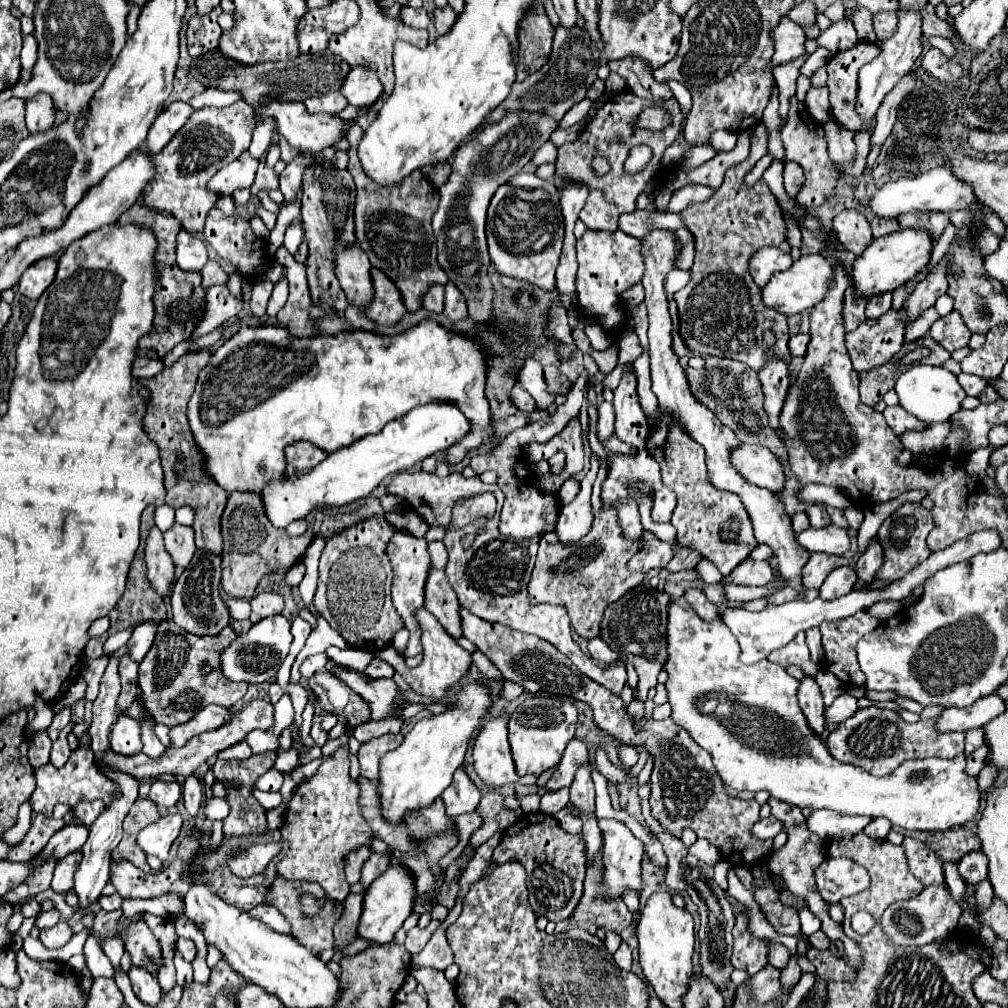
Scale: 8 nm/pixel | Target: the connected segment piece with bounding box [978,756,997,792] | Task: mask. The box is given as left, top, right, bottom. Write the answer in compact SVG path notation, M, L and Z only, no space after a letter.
M989 756L986 758L986 766L981 770L978 776L978 785L981 791L988 791L997 777L997 768L989 762Z

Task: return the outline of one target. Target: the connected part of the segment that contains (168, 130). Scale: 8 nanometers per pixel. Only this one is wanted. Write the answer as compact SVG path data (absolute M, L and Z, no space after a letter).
M173 102L169 104L151 124L151 130L143 142L143 152L155 156L163 150L163 146L175 136L175 132L187 122L193 108L187 102Z

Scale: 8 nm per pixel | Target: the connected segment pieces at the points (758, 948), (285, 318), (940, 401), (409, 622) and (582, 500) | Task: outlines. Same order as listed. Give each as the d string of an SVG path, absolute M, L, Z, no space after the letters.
M743 912L737 914L737 918L735 918L733 938L735 938L735 946L733 946L731 962L735 968L741 968L749 974L757 974L759 970L763 970L769 964L767 962L769 940L757 938L747 930L747 916Z
M279 248L281 262L287 268L287 280L289 280L289 300L277 313L279 322L287 326L287 330L293 336L309 338L315 336L313 322L309 322L309 308L311 308L311 294L307 288L305 278L305 264L299 264L287 248Z
M919 364L903 372L895 384L895 392L899 394L899 404L919 420L927 424L935 422L947 422L955 412L959 412L961 402L965 400L965 392L957 382L957 376L945 370L943 366L927 366Z
M395 532L391 538L391 544L387 548L389 560L391 560L391 568L393 568L393 586L391 586L391 600L395 610L399 612L401 620L405 620L405 628L409 630L409 642L405 648L405 658L407 656L417 656L421 654L421 628L419 622L415 618L415 612L419 608L423 608L425 604L425 582L427 582L427 574L431 570L431 560L429 560L429 552L427 552L427 542L415 540L413 536L403 536L403 532Z
M593 454L591 456L591 470L581 480L579 494L575 496L575 500L571 504L563 506L561 512L559 512L557 534L559 534L561 540L579 540L583 536L583 526L581 524L585 524L585 516L587 516L587 522L589 524L593 522L589 496L591 496L591 486L593 486L595 476L597 476L597 468L599 468L599 460Z

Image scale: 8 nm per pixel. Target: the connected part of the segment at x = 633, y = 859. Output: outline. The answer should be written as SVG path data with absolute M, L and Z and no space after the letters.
M597 819L599 828L603 830L603 898L607 902L623 898L627 890L635 890L641 894L641 860L643 860L643 844L625 828L625 824L613 819Z

